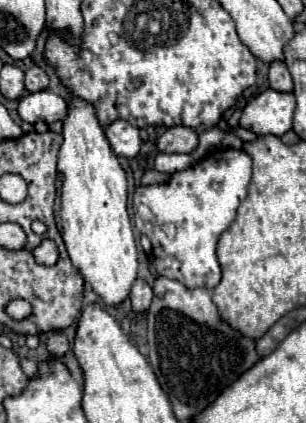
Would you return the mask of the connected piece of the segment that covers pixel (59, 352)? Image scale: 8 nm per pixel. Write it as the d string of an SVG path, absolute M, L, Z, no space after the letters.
M50 332L48 334L48 350L54 356L64 356L70 350L68 338L64 336L64 332Z

